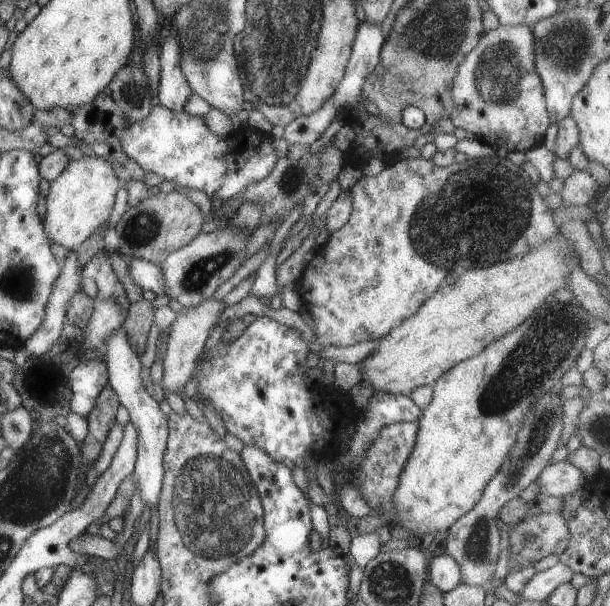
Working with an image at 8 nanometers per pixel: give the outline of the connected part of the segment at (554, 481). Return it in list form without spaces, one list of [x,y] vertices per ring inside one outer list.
[[[564,460],[548,463],[534,483],[539,487],[538,494],[563,498],[567,497],[567,495],[571,495],[573,491],[581,489],[583,482],[584,476],[581,474],[581,471]]]

